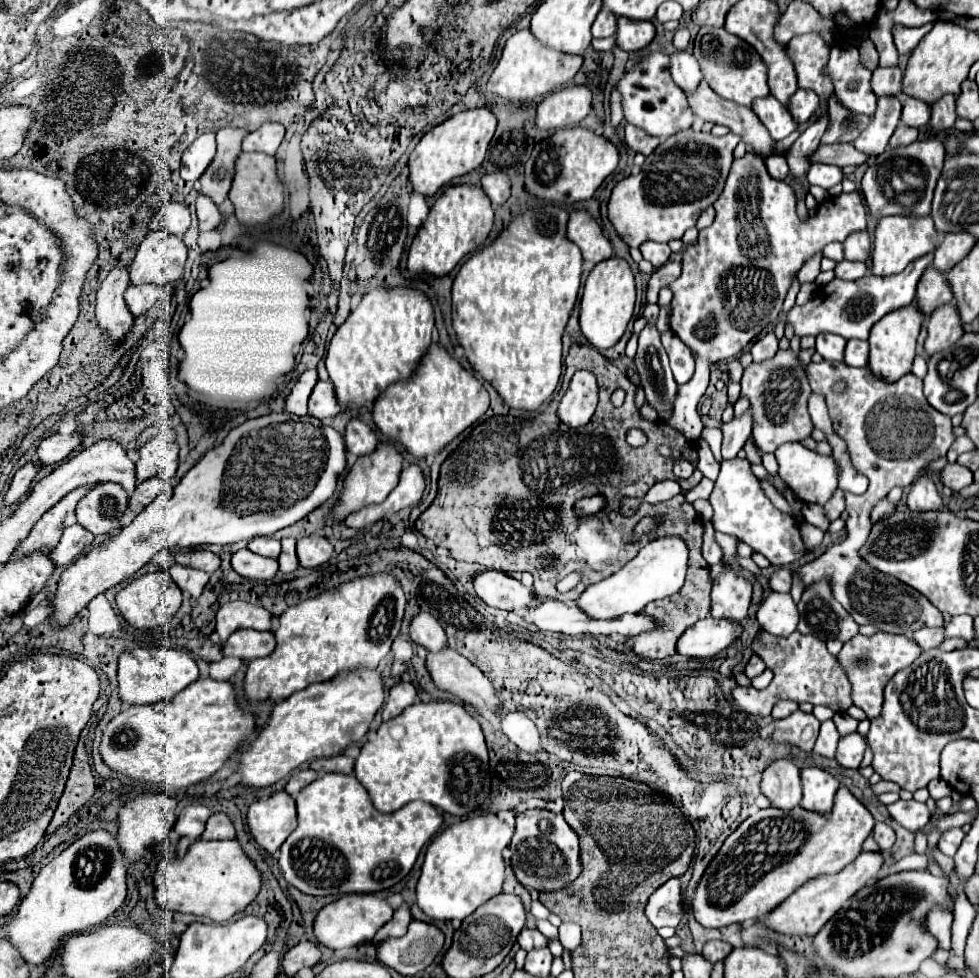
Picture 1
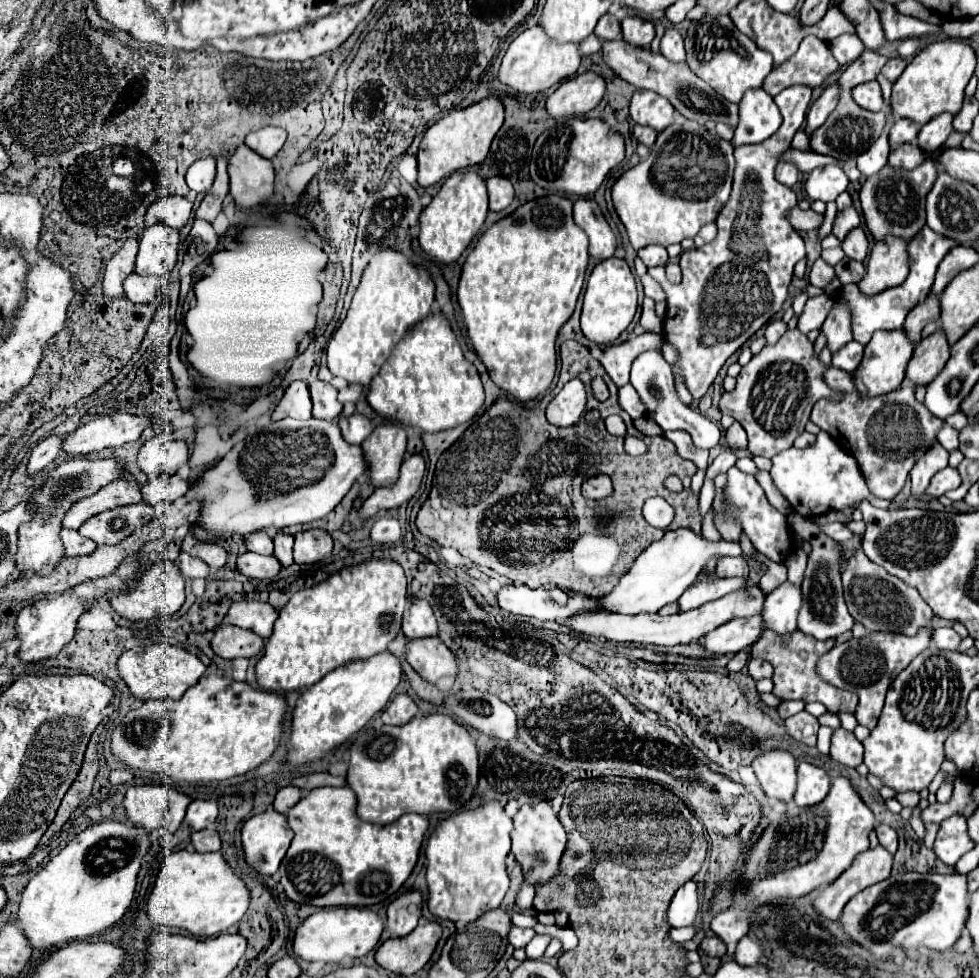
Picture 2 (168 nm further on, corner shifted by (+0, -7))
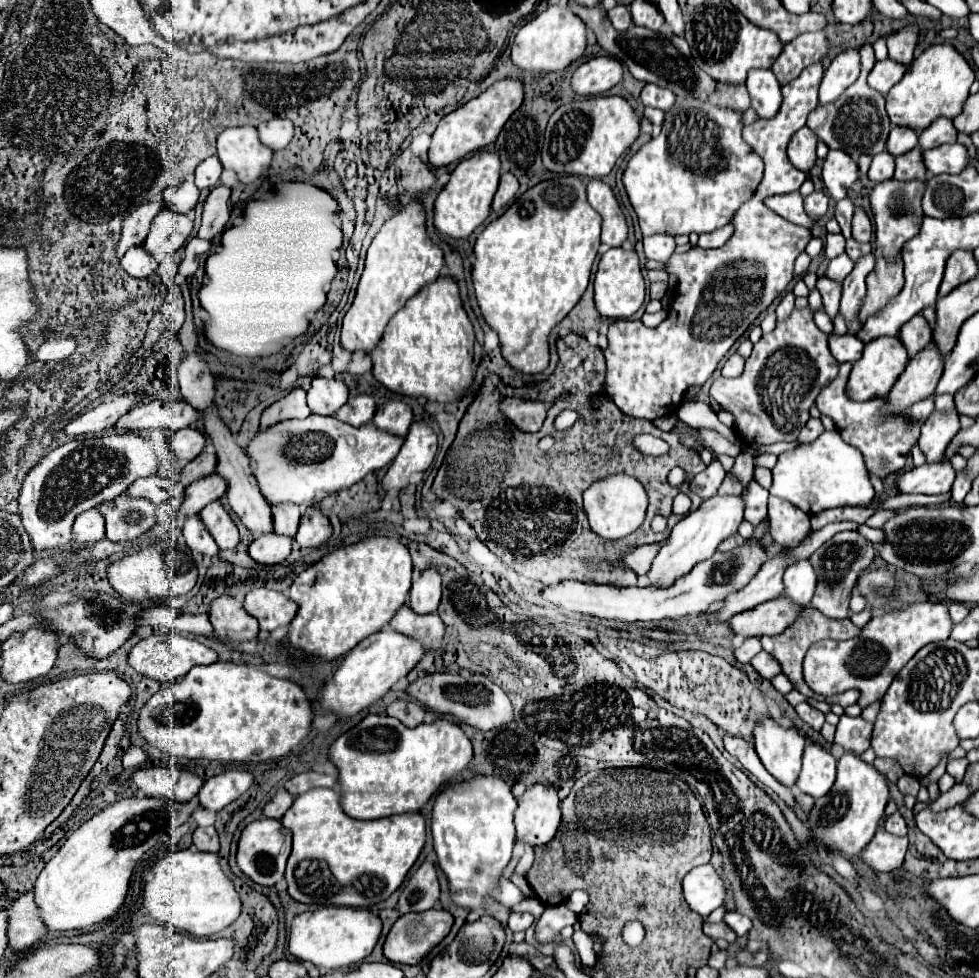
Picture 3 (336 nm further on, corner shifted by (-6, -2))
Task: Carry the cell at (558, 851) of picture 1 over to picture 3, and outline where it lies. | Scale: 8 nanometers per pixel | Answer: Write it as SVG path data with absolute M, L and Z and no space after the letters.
M534 785L518 799L514 825L518 839L532 847L548 845L562 821L560 801L554 787Z

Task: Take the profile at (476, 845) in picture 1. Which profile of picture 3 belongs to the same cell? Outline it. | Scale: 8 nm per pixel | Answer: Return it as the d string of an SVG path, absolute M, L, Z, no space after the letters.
M478 775L468 783L452 785L436 797L432 811L432 839L438 865L448 879L450 899L464 909L484 909L498 887L504 867L510 861L516 841L514 831L516 799L510 787L498 777Z

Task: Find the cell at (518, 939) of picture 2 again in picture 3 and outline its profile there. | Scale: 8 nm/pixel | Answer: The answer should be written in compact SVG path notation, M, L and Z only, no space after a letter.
M510 913L510 919L508 919L508 927L514 933L516 931L526 931L532 923L534 923L534 917L530 913Z

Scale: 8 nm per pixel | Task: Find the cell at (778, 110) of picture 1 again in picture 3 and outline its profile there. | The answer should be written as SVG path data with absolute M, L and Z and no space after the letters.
M754 69L748 73L746 87L750 95L750 109L754 109L758 119L774 119L782 105L782 91L774 73L770 69Z

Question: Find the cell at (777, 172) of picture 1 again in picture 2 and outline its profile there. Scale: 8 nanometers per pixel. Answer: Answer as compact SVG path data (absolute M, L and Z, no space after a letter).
M778 162L776 180L786 186L794 186L798 182L798 168L794 166L794 162Z

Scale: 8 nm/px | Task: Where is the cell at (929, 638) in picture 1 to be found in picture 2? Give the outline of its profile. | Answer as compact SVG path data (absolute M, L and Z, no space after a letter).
M936 628L934 630L934 636L932 636L932 642L936 648L940 650L956 650L958 644L960 644L960 636L954 634L952 628Z

